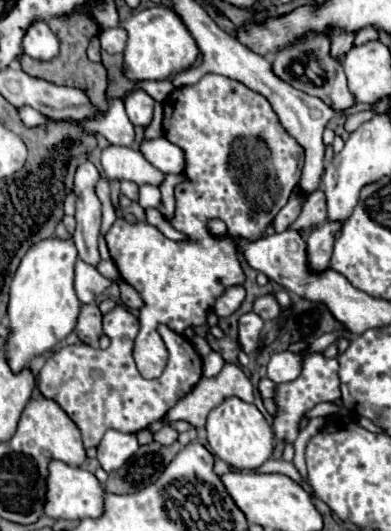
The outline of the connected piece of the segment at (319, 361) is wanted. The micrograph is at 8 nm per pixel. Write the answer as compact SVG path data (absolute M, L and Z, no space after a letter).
M310 354L304 358L302 374L288 382L278 384L278 394L274 396L278 404L278 416L272 422L276 438L282 438L286 444L294 442L298 436L298 424L306 410L314 408L318 402L336 402L340 398L340 380L338 380L338 358L324 358L322 354Z

